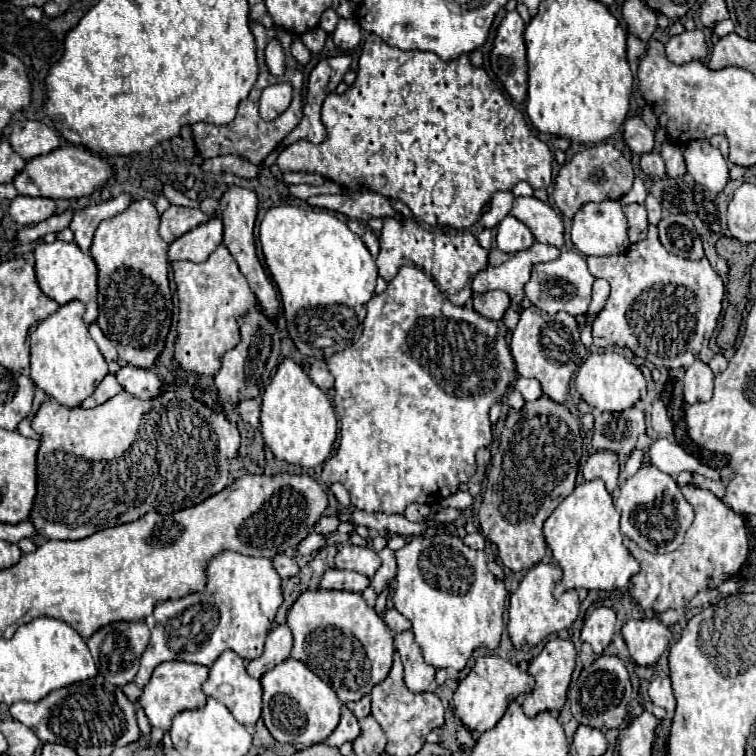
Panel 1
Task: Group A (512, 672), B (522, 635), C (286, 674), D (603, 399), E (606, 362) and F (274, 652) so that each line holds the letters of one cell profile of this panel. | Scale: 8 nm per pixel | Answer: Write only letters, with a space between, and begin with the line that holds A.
A
B
C
D E
F

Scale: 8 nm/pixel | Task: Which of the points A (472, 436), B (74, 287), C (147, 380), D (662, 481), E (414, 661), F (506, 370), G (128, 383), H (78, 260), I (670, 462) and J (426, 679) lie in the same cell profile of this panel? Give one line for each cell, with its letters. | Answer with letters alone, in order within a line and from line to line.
A F
B H
C G
D
E J
I

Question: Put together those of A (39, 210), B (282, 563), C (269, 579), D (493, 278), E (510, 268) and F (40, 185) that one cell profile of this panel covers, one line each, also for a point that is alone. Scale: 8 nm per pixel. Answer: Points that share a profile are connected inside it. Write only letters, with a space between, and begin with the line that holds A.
A
B
C
D E
F

